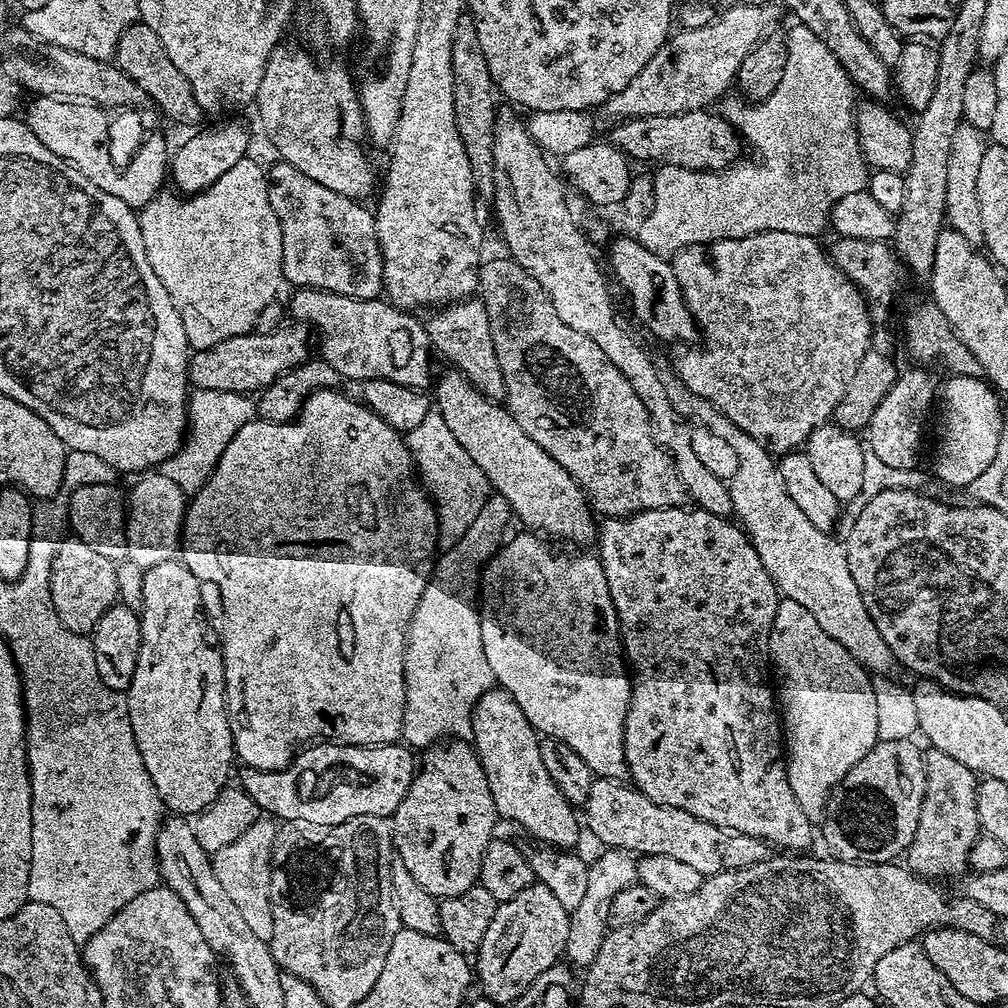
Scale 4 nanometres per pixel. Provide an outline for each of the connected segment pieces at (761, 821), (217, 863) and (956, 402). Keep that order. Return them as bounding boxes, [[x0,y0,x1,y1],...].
[[598,506,814,850],[210,818,277,941],[932,375,1006,490]]

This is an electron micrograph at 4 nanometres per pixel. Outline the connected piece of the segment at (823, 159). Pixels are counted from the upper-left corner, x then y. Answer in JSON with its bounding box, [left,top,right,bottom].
[638,26,870,258]

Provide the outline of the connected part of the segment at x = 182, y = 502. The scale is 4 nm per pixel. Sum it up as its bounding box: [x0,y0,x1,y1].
[126,472,188,570]

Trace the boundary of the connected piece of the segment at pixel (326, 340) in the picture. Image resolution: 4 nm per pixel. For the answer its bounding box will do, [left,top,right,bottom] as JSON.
[286,288,433,389]

